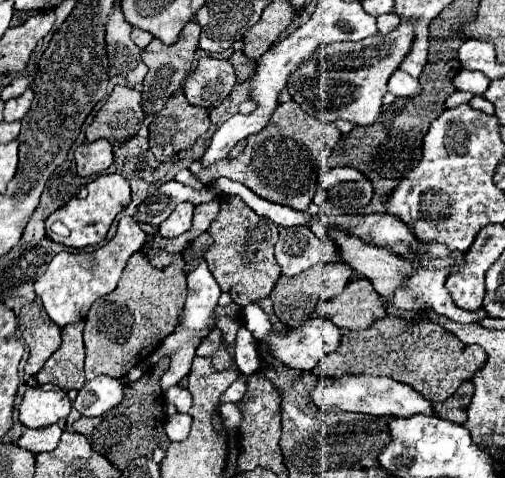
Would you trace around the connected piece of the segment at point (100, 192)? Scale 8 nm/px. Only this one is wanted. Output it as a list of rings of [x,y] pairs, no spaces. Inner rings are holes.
[[[99,175],[97,179],[93,179],[91,183],[85,185],[87,189],[87,197],[83,199],[77,199],[73,197],[69,203],[65,203],[65,207],[57,209],[55,213],[51,213],[45,221],[45,229],[47,229],[47,237],[53,239],[55,243],[61,243],[61,245],[67,245],[67,247],[77,247],[77,249],[83,249],[83,247],[89,247],[89,245],[95,245],[95,243],[101,243],[113,223],[113,219],[129,205],[131,201],[131,191],[129,191],[129,183],[121,177],[121,175]],[[59,221],[63,223],[67,229],[69,229],[69,235],[63,237],[63,235],[57,235],[51,231],[51,225]]]

